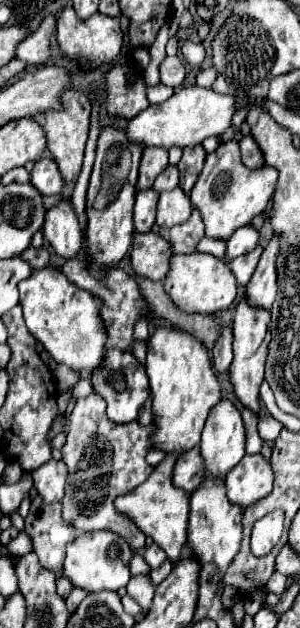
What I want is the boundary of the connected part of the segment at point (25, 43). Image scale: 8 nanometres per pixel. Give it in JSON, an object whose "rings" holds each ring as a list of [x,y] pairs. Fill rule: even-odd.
{"rings":[[[47,16],[43,18],[41,26],[37,28],[35,34],[31,34],[29,38],[21,40],[21,44],[17,46],[17,58],[27,62],[27,64],[43,64],[49,58],[49,38],[55,32],[55,16]]]}

